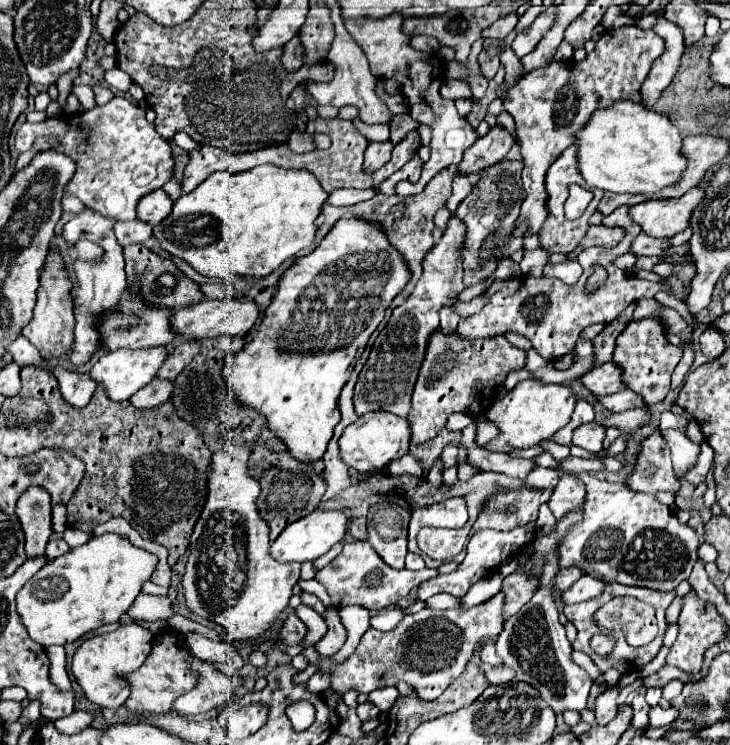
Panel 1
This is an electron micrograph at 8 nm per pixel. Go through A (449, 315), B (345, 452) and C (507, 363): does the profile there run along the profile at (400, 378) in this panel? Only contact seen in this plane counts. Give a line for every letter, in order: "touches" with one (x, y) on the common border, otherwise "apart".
A: touches (439, 314)
B: touches (385, 411)
C: touches (418, 372)

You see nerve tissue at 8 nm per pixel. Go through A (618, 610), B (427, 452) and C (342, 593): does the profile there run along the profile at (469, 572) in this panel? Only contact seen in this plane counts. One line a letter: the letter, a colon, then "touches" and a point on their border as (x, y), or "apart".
A: apart
B: apart
C: touches (424, 581)

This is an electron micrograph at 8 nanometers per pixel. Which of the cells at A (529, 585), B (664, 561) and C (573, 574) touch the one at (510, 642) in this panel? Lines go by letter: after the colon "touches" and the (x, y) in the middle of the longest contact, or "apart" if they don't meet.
A: touches (527, 602)
B: touches (564, 535)
C: touches (554, 579)

